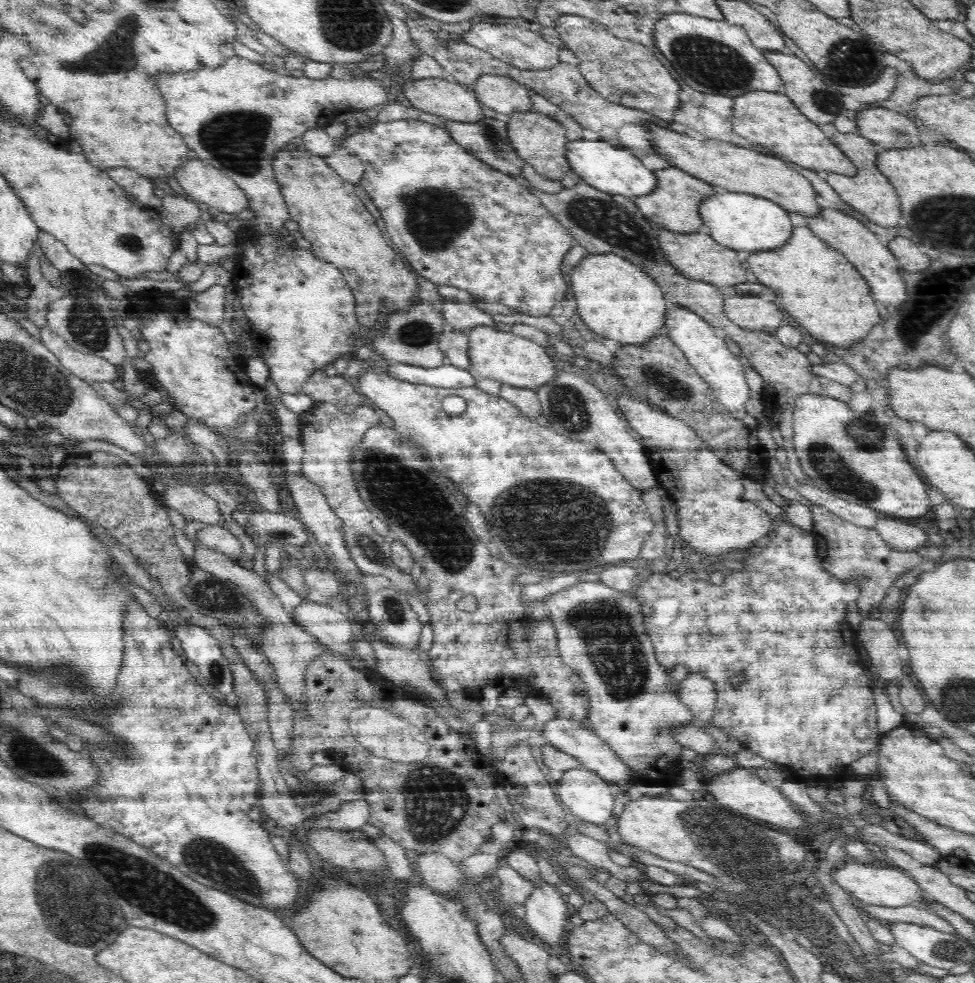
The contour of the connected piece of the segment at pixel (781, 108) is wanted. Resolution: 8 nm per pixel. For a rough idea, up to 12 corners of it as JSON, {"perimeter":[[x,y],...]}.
{"perimeter":[[784,93],[733,99],[731,126],[766,154],[824,173],[855,164]]}

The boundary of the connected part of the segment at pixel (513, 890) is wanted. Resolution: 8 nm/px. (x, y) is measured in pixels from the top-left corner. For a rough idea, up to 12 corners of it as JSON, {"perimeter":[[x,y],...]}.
{"perimeter":[[510,865],[493,874],[500,879],[500,900],[510,909],[525,906],[533,883]]}

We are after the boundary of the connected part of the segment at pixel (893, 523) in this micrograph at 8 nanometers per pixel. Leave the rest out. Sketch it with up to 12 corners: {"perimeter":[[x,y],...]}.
{"perimeter":[[880,519],[875,529],[899,551],[929,544],[925,528]]}

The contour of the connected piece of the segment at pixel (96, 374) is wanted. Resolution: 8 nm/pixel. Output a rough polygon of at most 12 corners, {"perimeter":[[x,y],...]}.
{"perimeter":[[47,326],[40,340],[73,376],[112,383],[114,366],[74,350]]}

